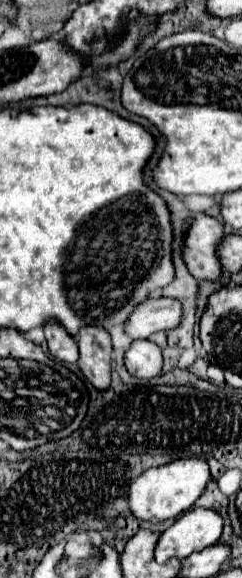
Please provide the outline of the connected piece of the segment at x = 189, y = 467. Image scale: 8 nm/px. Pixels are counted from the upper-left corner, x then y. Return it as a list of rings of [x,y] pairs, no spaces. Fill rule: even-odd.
[[[200,457],[178,459],[172,463],[148,469],[138,479],[134,479],[134,483],[130,485],[132,513],[140,521],[176,519],[178,515],[182,515],[184,511],[188,511],[194,505],[194,501],[204,493],[208,481],[210,481],[210,467]]]

